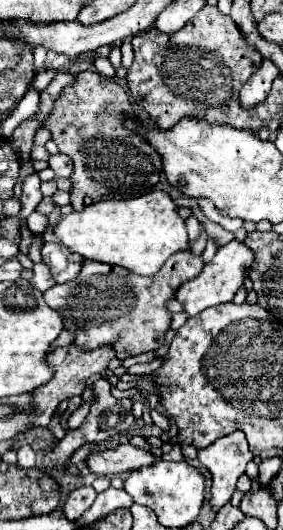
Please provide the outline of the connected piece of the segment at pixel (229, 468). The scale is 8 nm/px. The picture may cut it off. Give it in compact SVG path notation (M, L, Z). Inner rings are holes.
M240 431L230 433L228 437L220 437L212 445L208 445L208 449L200 449L198 459L212 473L210 503L218 511L230 501L238 477L244 473L246 463L252 461L248 441Z

